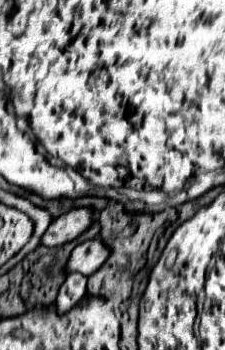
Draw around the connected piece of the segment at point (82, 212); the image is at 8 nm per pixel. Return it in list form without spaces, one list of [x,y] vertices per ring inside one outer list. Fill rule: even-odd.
[[[77,207],[71,209],[69,213],[59,215],[45,231],[41,243],[47,247],[59,247],[63,243],[77,239],[81,233],[85,233],[91,227],[93,215],[95,211],[91,207]]]

